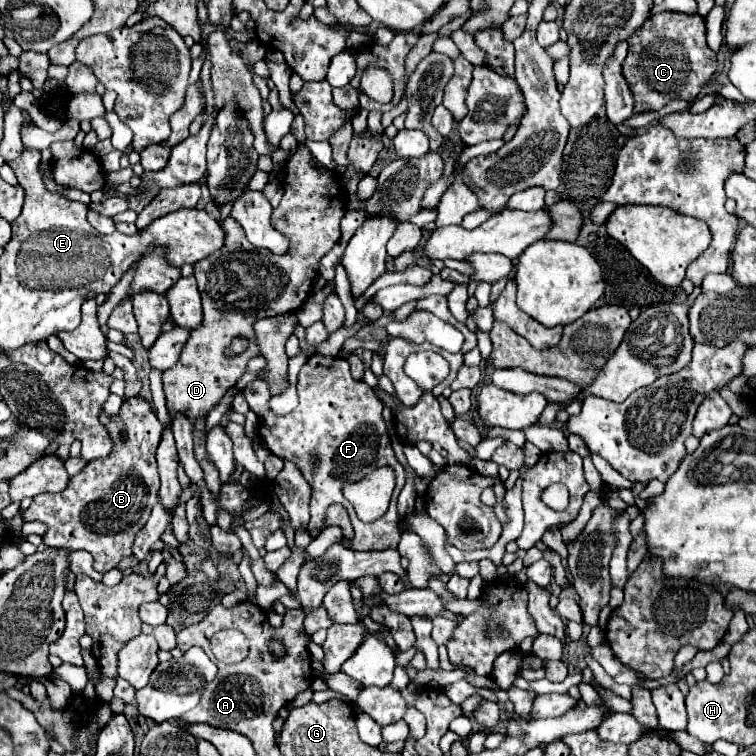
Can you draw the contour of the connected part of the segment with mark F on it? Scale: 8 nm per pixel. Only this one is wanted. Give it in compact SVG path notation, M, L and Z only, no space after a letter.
M312 354L298 374L298 396L300 404L294 412L286 416L276 416L270 410L269 400L272 397L268 384L264 380L254 380L244 390L248 406L256 412L260 420L258 436L278 458L290 460L298 466L302 476L312 488L310 496L310 528L318 528L326 516L330 504L344 504L352 522L360 522L352 504L344 500L342 486L346 482L360 480L366 472L378 466L392 466L396 472L396 490L390 502L388 512L376 520L376 546L352 538L354 550L384 550L396 548L400 542L400 514L396 512L396 500L404 486L404 468L396 460L390 446L390 436L382 418L382 402L372 394L372 388L364 382L356 382L350 374L350 364L344 358L332 358L322 354Z

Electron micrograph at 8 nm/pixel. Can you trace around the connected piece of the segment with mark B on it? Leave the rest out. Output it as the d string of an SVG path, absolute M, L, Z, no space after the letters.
M140 396L126 400L114 420L104 414L100 420L112 436L112 454L104 460L88 462L82 472L70 478L62 492L34 496L26 512L48 524L48 532L42 536L46 546L86 550L94 556L94 570L104 574L116 568L124 556L132 554L136 532L146 524L152 506L158 500L160 480L156 468L156 448L164 426L158 422L150 402Z

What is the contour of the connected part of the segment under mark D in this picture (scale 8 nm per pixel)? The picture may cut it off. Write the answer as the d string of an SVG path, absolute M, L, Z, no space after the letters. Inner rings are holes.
M298 146L298 150L284 162L282 190L286 192L280 204L272 210L272 226L290 240L288 254L276 256L270 250L254 248L246 236L240 234L236 220L228 216L222 224L226 236L220 252L194 264L204 320L200 328L192 330L178 364L162 374L164 394L172 416L184 412L194 420L196 416L208 414L218 404L224 392L242 378L248 360L260 356L254 322L302 308L316 282L320 258L340 240L340 220L348 210L346 194L334 170L320 164L306 146ZM236 336L248 336L248 350L228 358L226 348Z

